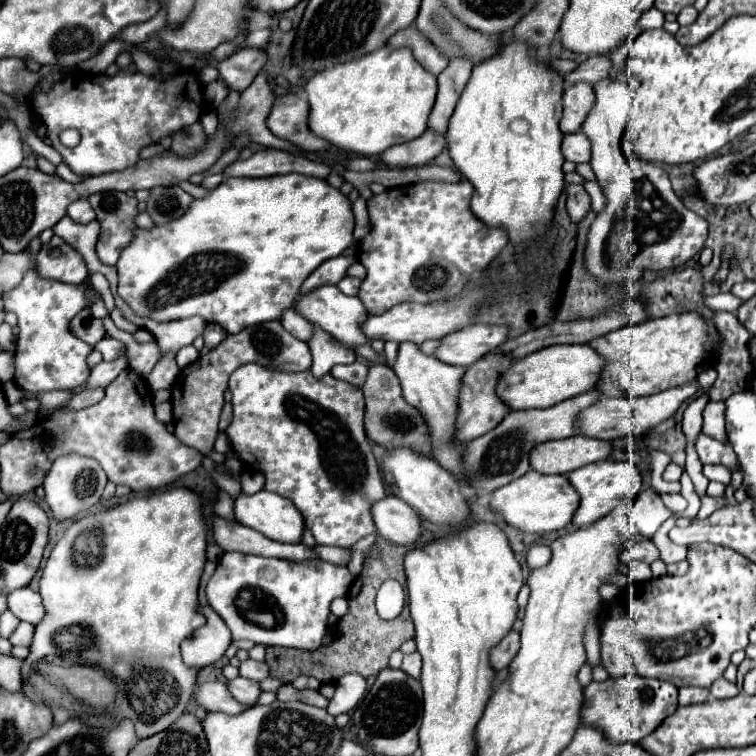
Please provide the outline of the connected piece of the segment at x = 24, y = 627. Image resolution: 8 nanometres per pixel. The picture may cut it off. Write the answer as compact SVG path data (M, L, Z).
M20 622L20 626L16 628L16 632L10 636L10 642L14 646L26 646L26 648L30 648L32 636L34 636L34 626L28 624L28 622Z

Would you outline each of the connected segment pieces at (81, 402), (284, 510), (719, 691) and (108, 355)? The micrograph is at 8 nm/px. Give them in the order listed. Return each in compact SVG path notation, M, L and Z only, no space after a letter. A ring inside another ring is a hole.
M98 388L96 390L87 392L87 393L77 393L74 394L71 400L64 405L62 408L68 408L71 410L80 410L82 408L87 408L92 405L97 404L104 397L104 390L102 388Z
M260 490L252 496L240 494L234 500L236 520L256 532L284 544L302 542L304 518L296 506L278 494Z
M724 678L716 680L716 682L712 684L712 688L710 688L710 696L712 696L712 698L730 698L730 696L736 696L736 694L738 694L736 684L726 682Z
M110 336L102 338L94 348L102 352L102 358L104 360L116 360L120 356L126 356L126 346L120 340L114 340Z

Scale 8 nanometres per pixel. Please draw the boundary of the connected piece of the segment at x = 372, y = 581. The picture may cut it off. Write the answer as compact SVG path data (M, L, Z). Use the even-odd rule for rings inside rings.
M378 538L378 544L380 544L380 554L376 558L364 560L364 570L360 572L360 576L354 578L354 582L346 594L348 612L336 624L336 640L330 646L318 648L314 652L282 648L282 646L268 646L266 662L268 662L268 666L272 666L272 676L292 682L294 678L304 674L304 676L314 676L320 682L328 682L328 684L332 684L334 680L338 680L340 676L344 676L348 672L360 674L364 678L376 676L382 668L388 666L390 654L394 650L398 650L406 640L414 638L414 624L410 618L408 604L404 606L402 614L394 620L382 620L374 606L374 596L376 596L378 588L382 586L382 582L394 578L402 586L406 586L404 556L408 554L408 548L392 546L392 544L384 542L384 538Z

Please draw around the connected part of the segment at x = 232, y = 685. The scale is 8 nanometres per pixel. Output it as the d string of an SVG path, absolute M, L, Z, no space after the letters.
M234 678L228 682L228 690L232 692L232 696L240 702L240 704L256 704L260 694L262 694L262 688L258 682L254 680L248 680L248 678Z

